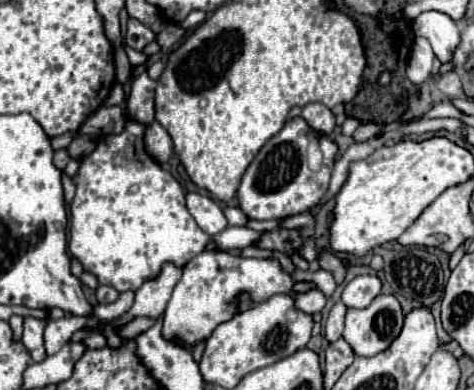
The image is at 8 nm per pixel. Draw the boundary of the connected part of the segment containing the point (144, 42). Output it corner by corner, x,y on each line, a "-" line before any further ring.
129,18
127,22
126,43
137,51
141,52
151,41
156,39
156,35
145,24
138,20

